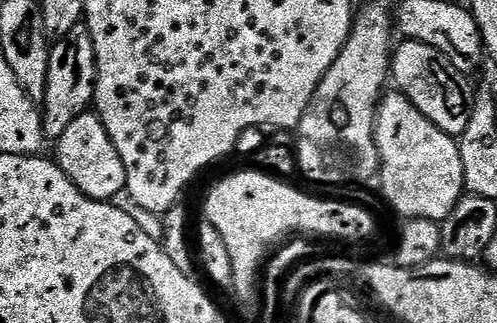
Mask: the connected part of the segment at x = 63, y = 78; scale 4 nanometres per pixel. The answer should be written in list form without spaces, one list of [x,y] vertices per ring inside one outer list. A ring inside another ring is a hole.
[[[79,25],[72,34],[52,48],[50,69],[46,80],[44,103],[42,99],[42,118],[44,134],[58,137],[74,121],[74,117],[85,114],[93,106],[98,81],[98,61],[96,60],[95,41],[87,26]],[[60,43],[60,44],[59,44]]]

